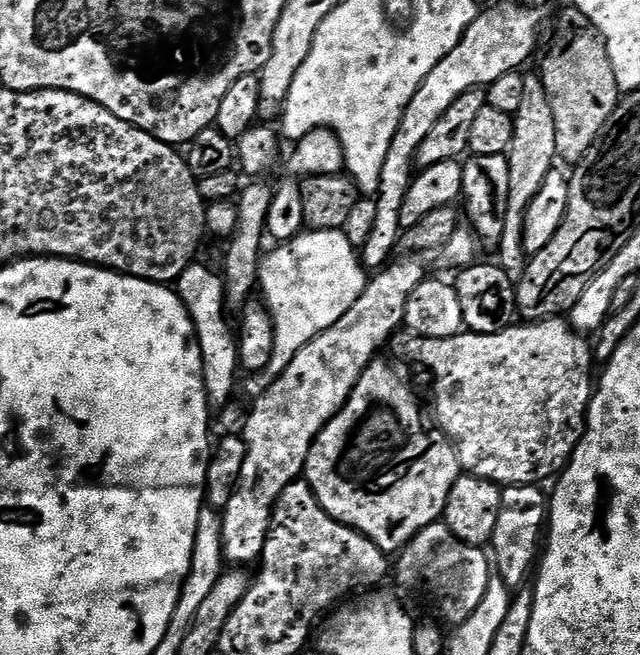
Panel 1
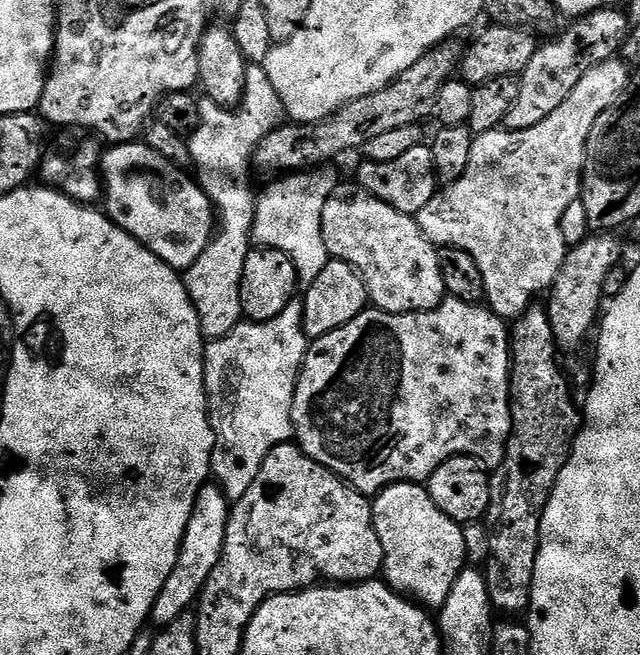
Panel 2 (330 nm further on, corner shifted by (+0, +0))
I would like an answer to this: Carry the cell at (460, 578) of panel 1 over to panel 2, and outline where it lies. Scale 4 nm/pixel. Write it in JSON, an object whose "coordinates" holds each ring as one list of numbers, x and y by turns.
{"coordinates":[[392,484,377,492,372,500,372,517,378,542,382,542,382,576,388,587,425,609,440,609,468,560,463,527,434,506,434,498,424,484]]}

